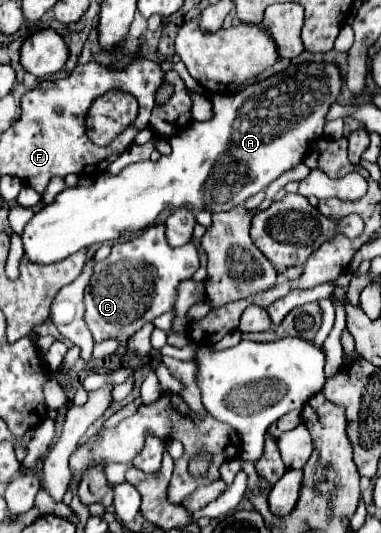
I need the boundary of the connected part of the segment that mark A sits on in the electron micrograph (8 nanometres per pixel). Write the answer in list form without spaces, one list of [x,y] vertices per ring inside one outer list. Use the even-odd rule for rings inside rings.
[[[306,63],[288,67],[280,75],[272,75],[264,81],[252,83],[234,95],[214,95],[214,117],[208,121],[192,121],[186,131],[170,139],[172,153],[160,157],[158,163],[142,161],[130,167],[124,167],[118,175],[102,173],[94,179],[92,185],[76,185],[64,189],[52,205],[40,209],[24,227],[22,245],[24,257],[32,263],[56,263],[62,261],[80,249],[102,245],[114,241],[124,233],[136,233],[156,221],[156,217],[166,209],[166,205],[194,205],[196,211],[208,209],[210,213],[230,211],[258,191],[266,189],[274,179],[284,171],[302,163],[306,157],[306,147],[324,135],[324,119],[330,103],[336,103],[340,93],[340,69],[326,63]],[[208,177],[218,177],[214,183],[208,183]]]

